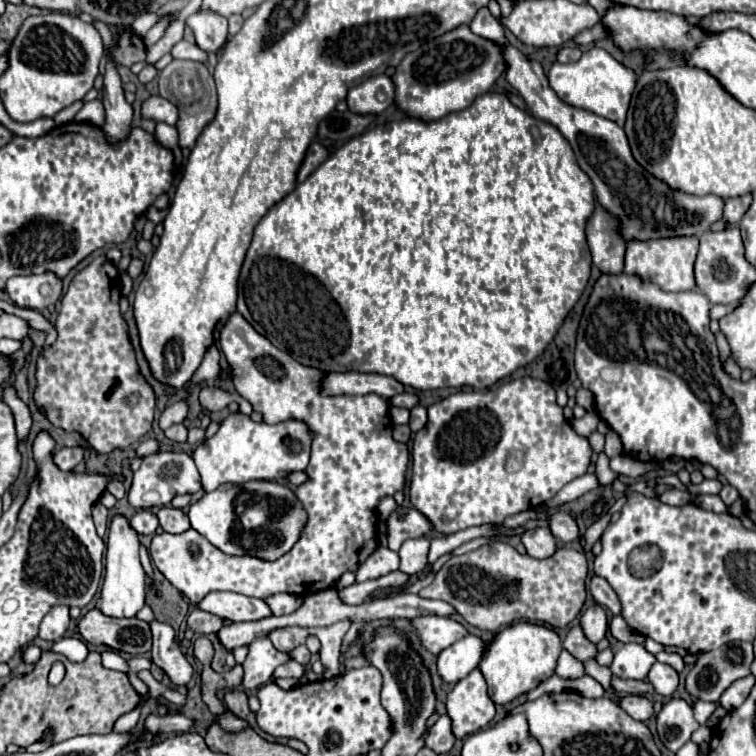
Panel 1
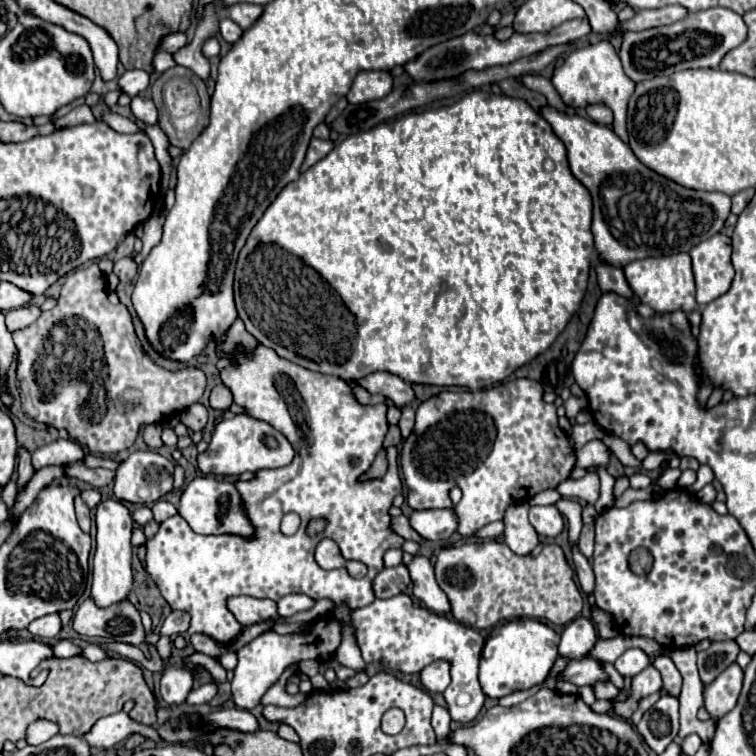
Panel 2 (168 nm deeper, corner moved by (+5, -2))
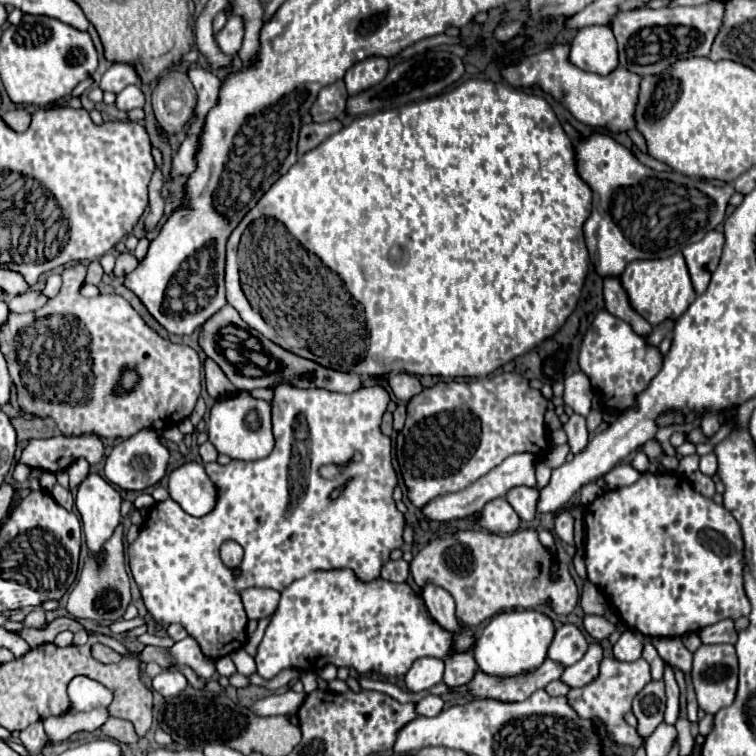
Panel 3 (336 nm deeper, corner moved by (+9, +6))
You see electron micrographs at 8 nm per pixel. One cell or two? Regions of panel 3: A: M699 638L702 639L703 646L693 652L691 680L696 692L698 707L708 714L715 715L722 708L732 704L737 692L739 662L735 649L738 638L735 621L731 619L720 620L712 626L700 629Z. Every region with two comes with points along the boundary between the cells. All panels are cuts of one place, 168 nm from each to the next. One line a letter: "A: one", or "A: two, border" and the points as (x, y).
A: two, border (703, 644), (732, 643), (734, 645)

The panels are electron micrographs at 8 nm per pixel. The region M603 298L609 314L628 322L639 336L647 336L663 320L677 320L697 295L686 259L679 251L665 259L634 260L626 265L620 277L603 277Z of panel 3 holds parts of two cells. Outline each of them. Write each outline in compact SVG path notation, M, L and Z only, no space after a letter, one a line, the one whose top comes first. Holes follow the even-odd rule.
M681 251L665 259L638 259L629 262L619 278L628 293L632 308L653 327L668 318L677 320L697 298Z
M603 277L603 298L605 310L616 318L628 322L636 334L647 336L652 333L653 326L630 305L628 293L620 283L619 277Z

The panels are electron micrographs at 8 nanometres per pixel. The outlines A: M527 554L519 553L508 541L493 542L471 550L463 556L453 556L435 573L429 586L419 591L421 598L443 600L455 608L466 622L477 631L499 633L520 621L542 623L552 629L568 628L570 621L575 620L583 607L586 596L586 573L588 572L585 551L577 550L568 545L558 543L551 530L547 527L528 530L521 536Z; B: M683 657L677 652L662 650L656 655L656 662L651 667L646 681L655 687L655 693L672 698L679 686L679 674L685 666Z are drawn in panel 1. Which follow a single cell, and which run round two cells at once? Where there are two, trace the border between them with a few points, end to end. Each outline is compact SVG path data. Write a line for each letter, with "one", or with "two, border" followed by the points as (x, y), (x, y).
A: two, border (559, 544), (549, 557), (543, 559), (527, 554)
B: two, border (656, 661), (668, 663), (679, 673)

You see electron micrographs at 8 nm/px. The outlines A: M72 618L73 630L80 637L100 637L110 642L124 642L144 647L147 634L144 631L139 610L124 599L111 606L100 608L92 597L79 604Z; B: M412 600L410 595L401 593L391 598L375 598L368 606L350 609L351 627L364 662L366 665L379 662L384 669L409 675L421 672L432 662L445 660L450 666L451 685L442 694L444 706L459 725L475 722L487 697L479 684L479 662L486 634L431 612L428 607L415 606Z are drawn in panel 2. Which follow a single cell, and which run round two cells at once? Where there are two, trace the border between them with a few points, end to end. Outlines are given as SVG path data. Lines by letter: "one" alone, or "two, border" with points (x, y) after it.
A: one
B: one

